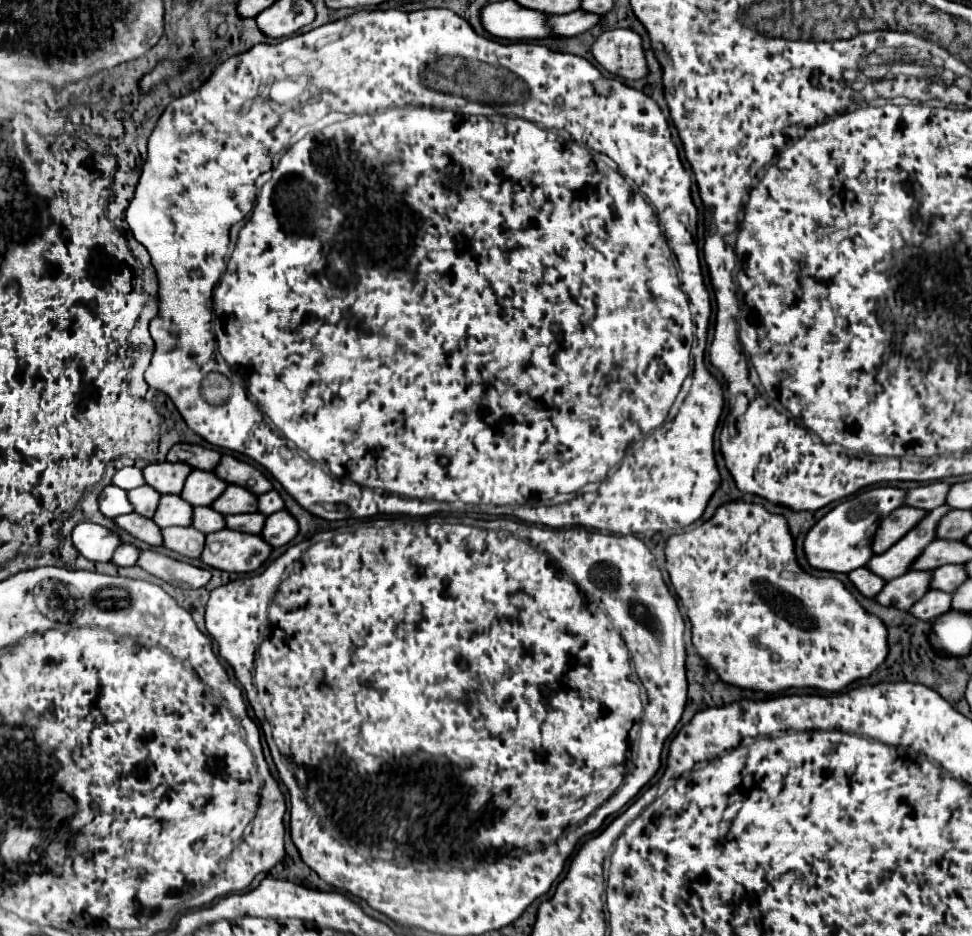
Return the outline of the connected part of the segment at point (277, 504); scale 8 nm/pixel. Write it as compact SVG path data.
M270 490L262 496L258 496L258 512L264 514L264 516L270 516L270 514L282 510L282 508L284 508L284 504L282 504L282 498L276 490Z

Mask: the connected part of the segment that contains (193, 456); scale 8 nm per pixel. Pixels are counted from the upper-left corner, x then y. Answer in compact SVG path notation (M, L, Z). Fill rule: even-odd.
M176 444L166 454L166 462L184 462L196 470L214 470L214 464L218 464L220 454L210 448L192 446L192 444Z

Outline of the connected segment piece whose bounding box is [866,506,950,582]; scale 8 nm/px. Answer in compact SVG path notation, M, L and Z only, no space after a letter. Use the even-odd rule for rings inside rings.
M938 506L934 510L930 510L920 524L916 524L916 528L912 528L906 536L902 536L890 550L886 550L884 554L872 556L866 564L866 568L880 576L882 580L894 580L902 574L908 572L910 564L916 560L916 556L922 554L922 548L926 548L926 544L930 544L936 538L936 526L938 520L948 512L950 508L946 506Z

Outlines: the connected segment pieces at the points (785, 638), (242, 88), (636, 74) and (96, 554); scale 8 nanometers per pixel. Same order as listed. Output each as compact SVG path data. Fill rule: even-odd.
M724 504L702 526L672 536L666 546L666 568L692 622L696 652L732 686L754 692L782 692L788 688L840 692L848 684L868 678L886 658L886 626L876 616L870 624L862 624L868 622L862 618L866 612L840 580L806 574L796 564L794 540L784 516L768 514L760 504Z
M428 8L428 10L418 10L418 12L408 12L408 14L406 14L406 12L400 12L400 10L386 10L386 12L384 12L384 10L376 10L376 12L366 12L366 10L360 10L360 12L356 12L356 14L352 14L352 16L348 16L348 18L344 18L344 20L338 20L338 22L330 22L330 24L324 24L324 26L320 26L320 28L314 28L314 30L310 30L310 32L306 32L306 34L298 34L298 36L292 36L292 38L284 38L284 40L282 40L282 42L278 42L278 44L258 44L258 46L254 46L254 48L252 48L252 50L250 50L250 52L244 52L244 54L242 54L242 56L234 56L234 60L226 60L226 64L222 64L222 66L218 66L218 68L216 68L216 70L214 70L214 74L212 74L212 76L210 76L210 78L208 78L208 80L206 80L206 82L204 82L204 84L202 84L202 86L200 86L200 88L198 88L198 90L194 90L194 92L190 92L190 94L186 94L186 96L180 96L180 98L176 98L176 100L172 100L172 102L170 102L170 104L168 104L168 108L166 108L166 110L164 110L164 114L162 114L162 116L160 116L160 120L158 120L158 124L156 124L156 128L154 128L154 132L152 132L152 134L150 134L150 138L148 138L148 158L146 158L146 162L144 162L144 166L142 166L142 174L140 174L140 180L138 180L138 184L136 184L136 190L134 190L134 198L132 198L132 202L130 202L130 206L128 206L128 208L126 208L126 222L128 222L128 224L130 224L130 228L132 228L132 232L134 232L134 238L136 238L136 240L138 240L138 242L140 242L140 244L142 244L142 246L144 246L144 248L146 248L146 250L148 250L148 254L150 254L150 256L152 256L152 266L154 266L154 268L156 268L156 274L158 274L158 282L160 282L160 290L158 290L158 316L156 316L156 318L154 318L154 320L152 320L152 322L150 322L150 334L152 334L152 340L154 340L154 344L156 344L156 350L154 350L154 356L152 356L152 362L150 362L150 366L148 366L148 370L146 370L146 382L148 382L148 384L150 384L150 386L152 386L152 388L156 388L156 390L160 390L160 392L164 392L164 394L168 394L168 398L170 398L170 400L172 400L172 402L174 402L174 406L176 406L176 408L178 408L178 412L180 412L180 414L182 414L182 418L184 418L184 422L186 422L186 424L188 424L188 428L192 428L192 430L194 430L194 432L196 432L196 434L198 434L198 436L202 436L202 438L204 438L204 440L206 440L206 442L210 442L210 444L212 444L212 446L218 446L218 448L226 448L226 450L234 450L234 452L240 452L240 454L244 454L244 456L248 456L248 458L252 458L252 460L256 460L256 462L258 462L258 464L262 464L262 466L264 466L264 468L266 468L266 470L268 470L268 472L270 472L270 474L272 474L272 476L274 476L274 478L276 478L276 480L278 480L278 482L280 482L280 484L282 484L282 486L284 486L284 490L286 490L286 492L288 492L288 494L290 494L290 496L292 496L292 498L294 498L294 500L296 500L296 502L298 502L298 504L300 504L300 506L302 506L302 508L304 508L304 510L308 510L308 512L310 512L310 514L312 514L312 516L318 516L318 518L324 518L324 520L344 520L344 518L352 518L352 516L354 516L354 518L370 518L370 516L374 516L374 514L404 514L404 516L428 516L428 514L434 514L434 512L484 512L484 514L494 514L494 516L516 516L516 518L518 518L518 520L522 520L522 522L526 522L526 524L542 524L542 526L548 526L548 528L570 528L570 526L584 526L584 528L594 528L594 530L606 530L606 532L616 532L616 534L640 534L640 532L664 532L664 530L678 530L678 528L686 528L686 526L690 526L690 524L694 524L694 522L696 522L696 520L698 520L698 518L700 518L700 516L702 516L702 514L704 514L704 510L706 510L706 504L708 504L708 500L710 500L710 498L712 498L712 494L714 494L714 490L716 490L716 488L718 488L718 484L720 484L720 474L718 474L718 468L716 468L716 462L714 462L714 450L712 450L712 446L714 446L714 430L716 430L716 426L718 426L718 418L720 418L720 414L722 414L722 404L724 404L724 400L722 400L722 388L720 388L720 382L718 382L718 380L716 380L716 378L712 378L712 374L710 374L710 372L708 372L708 368L706 368L706 366L704 366L704 360L705 360L705 350L706 350L706 345L707 345L707 331L708 331L708 320L710 320L710 312L712 312L712 310L710 310L710 298L708 298L708 292L706 292L706 286L704 286L704 282L702 282L702 274L700 274L700 259L699 259L699 255L698 255L698 248L697 248L697 245L696 245L696 244L695 244L695 243L694 243L694 241L693 241L693 236L692 236L692 234L691 234L691 233L690 233L690 232L688 232L688 228L686 228L686 226L684 226L684 224L682 224L682 222L680 222L680 218L678 218L678 216L680 216L680 214L682 214L682 212L686 212L686 214L688 214L688 216L694 216L694 218L696 218L696 208L694 208L694 206L692 206L692 198L690 198L690 186L692 186L692 180L690 180L690 172L688 172L688 170L686 170L686 168L684 168L684 164L682 164L682 160L680 160L680 156L678 156L678 148L676 148L676 144L674 144L674 142L672 142L672 136L670 136L670 130L668 130L668 116L666 116L666 114L664 114L664 112L662 112L662 110L660 110L660 108L658 108L658 104L656 104L656 102L654 102L654 100L652 100L652 98L650 98L650 96L646 96L646 94L644 94L644 92L640 92L640 90L634 90L634 88L630 88L630 86L626 86L626 84L624 84L624 82L622 82L622 80L620 80L620 78L614 78L614 80L608 80L608 78L604 78L604 76L602 76L602 74L600 74L600 70L598 70L598 68L594 68L594 66L592 66L592 64L590 64L590 62L588 62L588 60L584 60L584 58L580 58L580 56L574 56L574 54L564 54L564 52L552 52L552 50L548 50L548 48L546 48L546 46L540 46L540 44L528 44L528 42L510 42L510 44L502 44L502 42L496 42L496 40L490 40L490 38L484 38L484 36L478 36L478 34L474 34L474 30L472 30L472 28L470 28L470 24L466 24L466 20L460 20L460 16L454 16L454 12L446 12L446 10L444 10L444 8ZM428 56L430 56L430 58L438 58L438 56L462 56L462 58L474 58L474 76L470 76L470 80L474 80L474 100L470 100L470 102L482 102L482 104L490 104L490 106L492 106L492 108L495 108L495 110L496 110L496 111L497 111L497 112L498 112L498 113L500 113L500 114L494 114L494 116L466 116L466 114L460 114L460 112L458 112L458 110L456 110L456 108L460 108L460 106L464 106L464 104L466 104L466 100L458 100L458 98L456 98L456 96L452 96L452 94L442 94L442 92L434 92L434 90L430 90L430 89L429 89L429 88L424 88L424 86L423 86L423 85L422 85L422 84L418 84L418 72L420 72L420 70L422 70L422 64L426 64L426 62L428 62ZM333 111L336 111L336 112L344 112L344 114L343 114L343 113L338 113L338 114L339 114L339 122L337 122L337 123L334 123L334 124L331 124L331 125L329 125L329 126L326 126L326 127L325 127L325 128L323 128L323 129L322 129L322 132L318 132L318 134L312 134L312 136L306 136L306 138L304 138L304 140L300 140L300 142L298 142L298 144L294 144L294 176L286 176L286 180L282 180L282 178L280 178L280 176L272 176L272 178L270 178L270 180L268 180L268 182L266 182L266 184L264 184L264 186L262 186L262 190L260 190L260 194L256 194L256 184L254 184L254 182L256 182L256 178L258 178L258 176L260 176L260 174L262 174L262 172L268 172L268 171L269 171L269 170L272 170L272 169L273 169L273 168L274 168L274 167L275 167L275 166L277 166L277 165L278 165L278 162L279 162L279 160L280 160L280 156L279 156L279 155L278 155L278 152L280 152L280 150L284 150L284 148L286 148L286 146L288 146L288 142L290 142L290 138L292 138L292 136L294 136L294 134L296 134L296 132L297 132L297 131L298 131L298 130L299 130L299 129L300 129L300 126L302 126L302 124L312 124L312 122L316 122L316 120L318 120L318 118L319 118L319 120L320 120L320 114L321 114L321 118L322 118L322 117L324 117L324 116L326 116L326 115L327 115L327 114L328 114L328 113L329 113L329 112L333 112ZM554 128L564 128L564 130L568 130L568 132L570 132L570 134L572 134L572 138L574 138L574 140L576 140L576 142L574 142L574 140L566 140L566 138L562 138L562 136L560 136L560 134L558 134L558 132L556 132L556 130L554 130ZM594 150L596 150L596 152L602 152L602 154L606 154L606 156L610 156L610 158L612 158L612 160L614 160L614 162L616 162L616 164L618 164L618 168L616 168L616 170L612 170L612 168L610 168L610 166L608 166L608 164L606 164L606 162L602 162L602 160L596 160L596 154L594 154ZM642 192L644 192L644 194L646 194L646 196L648 196L648 200L650 200L650 202L652 202L652 206L654 206L654 208L656 208L656 210L658 210L658 216L656 216L656 214L654 214L654 210L652 210L652 206L650 206L650 204L648 204L648 202L646 202L646 200L644 200L644 196L642 196ZM236 222L244 222L244 226L242 226L242 228L240 228L240 232L238 232L238 240L236 240L236 246L234 246L234 252L232 252L232 256L230 256L230 260L228 260L228 268L226 268L226 252L228 252L228 242L230 242L230 228L232 228L232 226L234 226L234 224L236 224ZM668 243L669 243L669 246L670 246L670 248L671 248L671 249L672 249L672 251L673 251L673 253L674 253L674 255L675 255L675 257L676 257L676 260L677 260L677 263L678 263L678 276L676 276L676 264L674 264L674 260L672 260L672 252L670 252L670 248L668 248ZM214 286L216 286L216 290L214 290L214 316L216 316L216 318L214 318L214 332L212 332L212 324L210 324L210 322L212 322L212 288L214 288ZM693 320L694 320L694 324L696 324L696 333L695 333L695 336L696 336L696 342L697 342L697 346L696 346L696 348L695 348L695 349L694 349L694 348L693 348L693 353L692 353L692 355L693 355L693 369L692 369L692 372L691 372L691 373L690 373L690 374L689 374L689 375L688 375L688 372L690 372L690 368L688 368L688 362L690 362L690 348L692 348L692 340L694 340L694 324L693 324ZM216 346L218 346L218 352L220 352L220 354L222 354L222 358L224 358L224 360L226 360L226 362L228 362L228 364L230 364L230 366L232 366L232 370L234 370L234 372L236 372L236 374L238 374L238 376L240 376L240 378L242 378L242 386L236 386L236 390L234 390L234 394L232 394L232 396L230 396L230 400L228 400L228 402L226 402L226 404L224 404L224 406L212 406L212 404L208 404L208 402L206 402L206 400L204 400L204 398L202 398L202 394L200 394L200 382L202 382L202 378L204 378L204 376L206 376L206 374L208 374L208 372L216 372L216 356L214 356L214 351L215 351L215 348L216 348ZM688 377L690 377L690 378L691 378L691 379L690 379L690 381L691 381L691 382L692 382L692 384L691 384L691 385L689 385L689 387L690 387L690 392L688 392L688 396L684 396L684 397L685 397L685 398L684 398L684 400L683 400L683 402L681 402L681 406L678 406L678 408L675 408L675 409L676 409L676 417L675 417L675 418L674 418L674 419L672 419L672 420L671 420L671 421L668 421L668 420L666 420L666 416L668 416L668 412L670 412L670 406L672 406L672 404L673 404L673 407L674 407L674 404L675 404L675 402L674 402L674 400L675 400L675 401L676 401L676 400L677 400L677 398L676 398L676 396L677 396L677 397L678 397L678 395L679 395L679 394L678 394L678 392L680 392L680 388L682 388L682 387L683 387L683 385L682 385L682 382L683 382L683 384L684 384L684 382L686 382L686 380L688 380ZM246 392L248 392L248 394L252 394L252 396L254 396L254 400L256 400L256 402L252 402L252 400L250 400L250 398L248 398L248 394L246 394ZM264 416L268 416L268 418L270 418L270 420L272 420L272 422L274 422L274 426L276 426L276 428L278 428L278 430L280 430L280 432L282 432L282 434L284 434L284 438L286 438L286 440L290 440L290 442L292 442L292 444L294 444L294 446L296 446L296 448L300 448L300 450L304 450L304 452L306 452L306 456L302 456L302 454L300 454L300 452L296 452L296 450L294 450L294 456L292 456L292 458L282 458L282 454L280 454L280 448L282 448L282 446L286 446L286 440L284 440L284 438L282 438L282 436L280 436L280 432L274 432L274 430L272 430L272 428L270 428L270 426L268 426L268 422L266 422L266 420L264 420ZM653 443L654 443L654 446L656 446L656 450L664 450L664 452L650 452L650 446L651 446L651 445L652 445L652 444L653 444ZM442 462L448 462L448 470L442 470ZM348 480L350 480L350 482L354 482L354 484L358 484L358 486L360 486L360 488L370 488L370 490L372 490L372 492L374 492L374 494L376 494L376 498L378 498L378 510L376 510L376 512L374 512L374 510L372 510L372 512L358 512L358 514L366 514L366 516L358 516L358 514L352 514L352 506L350 506L350 508L344 508L344 506L346 506L346 502L344 502L344 494L346 494L346 488L344 488L344 482L348 482ZM498 504L536 504L536 506L498 506Z
M606 30L592 44L594 60L624 80L640 80L648 74L642 38L632 30Z
M82 522L72 530L72 544L84 558L92 562L108 562L114 548L120 546L120 538L108 532L104 526Z

